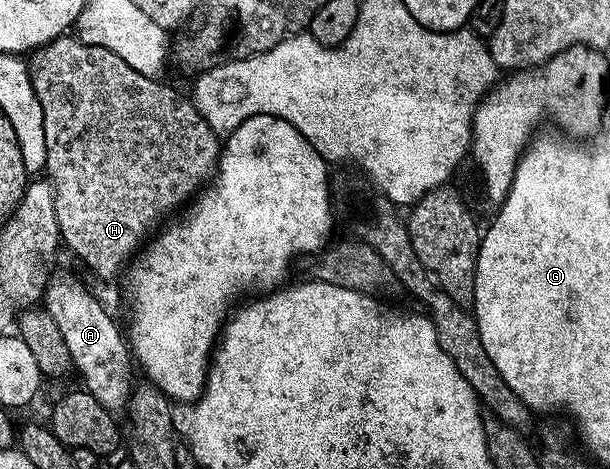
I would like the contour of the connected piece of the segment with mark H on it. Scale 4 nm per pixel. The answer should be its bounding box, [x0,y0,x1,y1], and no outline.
[27,34,222,280]

